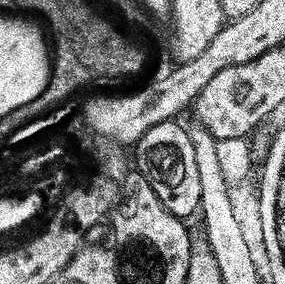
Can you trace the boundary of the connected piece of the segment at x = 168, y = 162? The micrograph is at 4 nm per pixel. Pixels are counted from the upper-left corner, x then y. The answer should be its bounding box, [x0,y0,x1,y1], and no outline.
[134,121,200,220]

